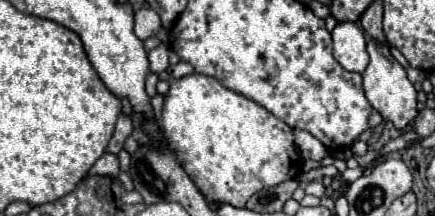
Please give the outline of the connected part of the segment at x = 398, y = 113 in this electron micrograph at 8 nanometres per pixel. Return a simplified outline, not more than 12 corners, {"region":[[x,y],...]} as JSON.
{"region":[[376,39],[362,73],[370,105],[398,131],[418,115],[414,84]]}

